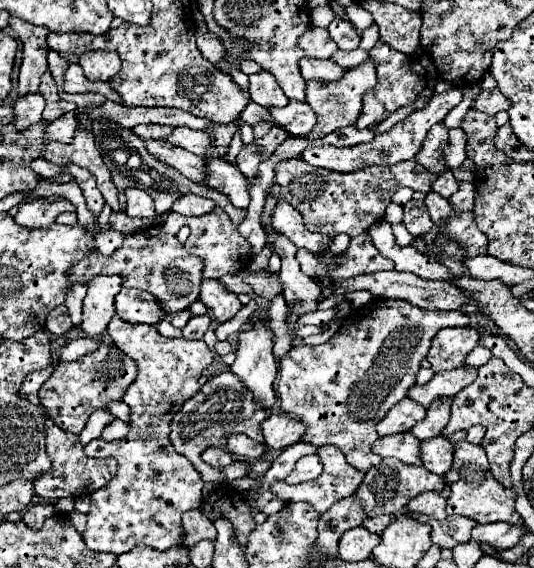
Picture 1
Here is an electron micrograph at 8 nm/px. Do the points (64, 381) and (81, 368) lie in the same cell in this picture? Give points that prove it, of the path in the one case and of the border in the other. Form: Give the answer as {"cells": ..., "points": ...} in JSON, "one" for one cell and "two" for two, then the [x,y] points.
{"cells":"one","points":[[70,372]]}

